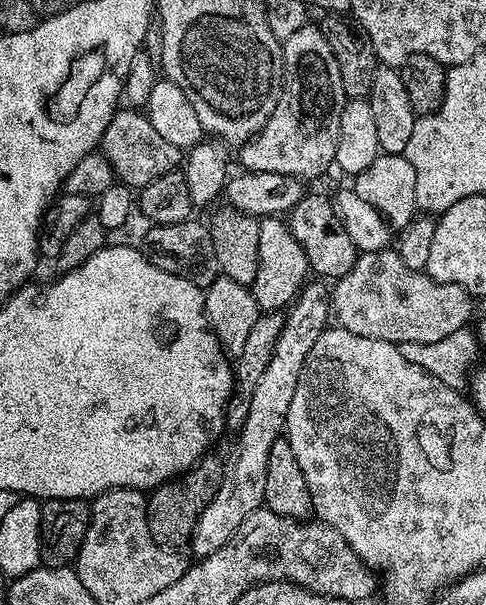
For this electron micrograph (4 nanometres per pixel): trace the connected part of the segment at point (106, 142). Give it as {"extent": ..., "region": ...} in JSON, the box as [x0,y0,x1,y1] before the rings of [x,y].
{"extent":[99,108,183,188],"region":[[[137,108],[118,109],[111,124],[107,124],[107,132],[103,132],[99,150],[111,164],[116,181],[130,188],[151,184],[151,180],[178,169],[183,162],[183,151],[159,136],[148,116]]]}

